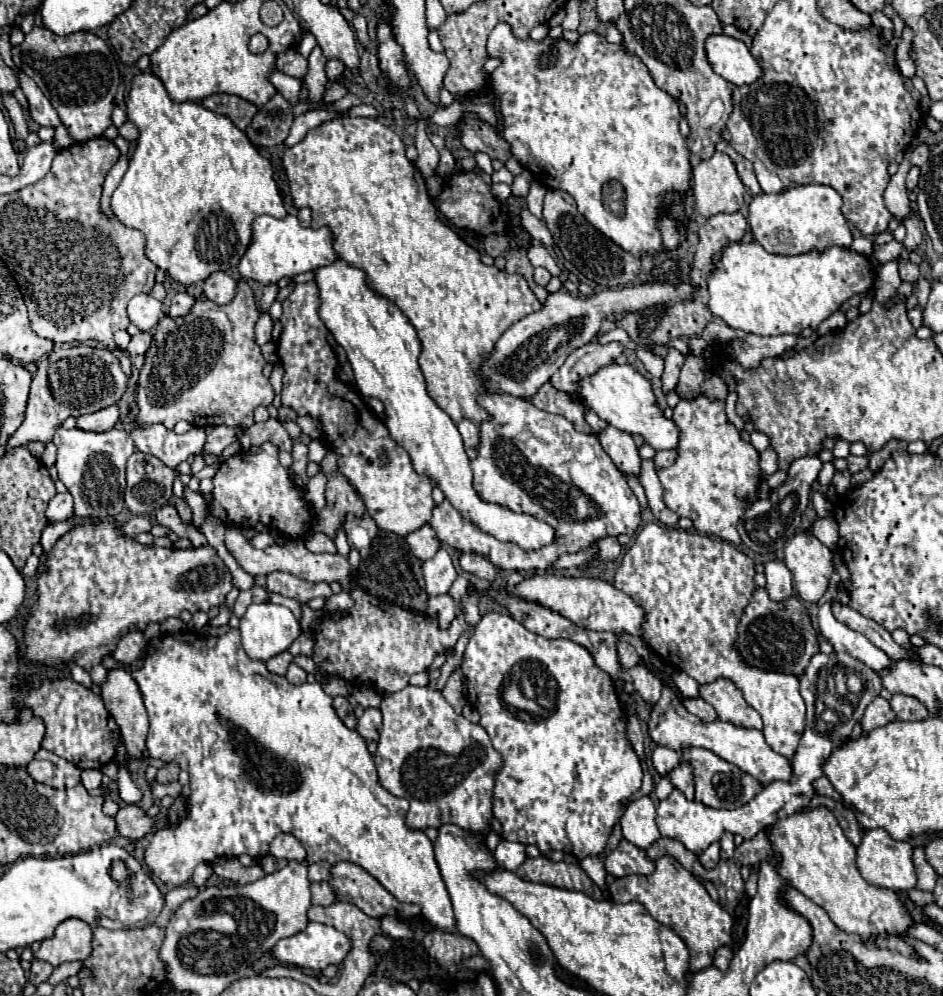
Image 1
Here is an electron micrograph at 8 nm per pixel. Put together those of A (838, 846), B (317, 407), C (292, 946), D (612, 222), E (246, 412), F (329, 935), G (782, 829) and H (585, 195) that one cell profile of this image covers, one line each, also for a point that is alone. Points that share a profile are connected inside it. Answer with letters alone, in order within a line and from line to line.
A G
B
C F
D H
E

